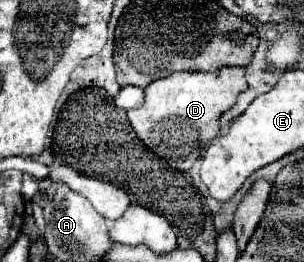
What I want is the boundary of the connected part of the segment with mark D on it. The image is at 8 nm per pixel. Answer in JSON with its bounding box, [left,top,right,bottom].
[128,68,248,170]

